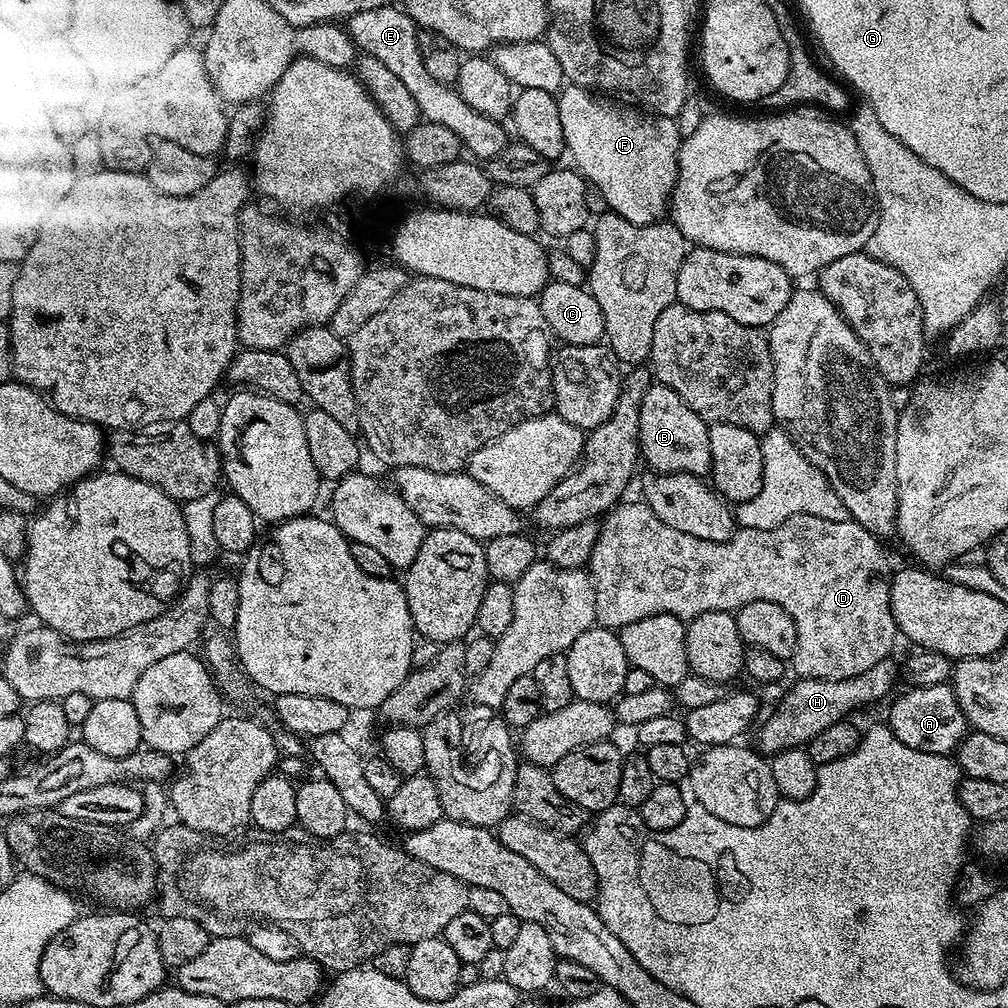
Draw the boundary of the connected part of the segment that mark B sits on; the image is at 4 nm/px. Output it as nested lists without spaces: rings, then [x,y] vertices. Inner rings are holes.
[[[655,382],[644,392],[640,409],[634,412],[636,429],[640,431],[640,455],[652,472],[681,472],[691,476],[707,477],[712,471],[708,421],[704,420],[674,390]]]

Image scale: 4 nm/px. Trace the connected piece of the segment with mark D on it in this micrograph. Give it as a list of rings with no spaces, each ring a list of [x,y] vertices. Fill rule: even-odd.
[[[617,503],[611,512],[607,513],[599,521],[600,533],[592,547],[592,553],[586,565],[587,571],[592,577],[592,586],[596,590],[596,624],[601,628],[619,630],[630,622],[638,622],[638,618],[646,618],[654,614],[674,614],[682,621],[689,621],[703,612],[731,612],[746,606],[746,602],[778,602],[790,618],[794,618],[798,630],[798,646],[796,655],[790,661],[790,668],[797,673],[797,677],[806,679],[844,679],[853,678],[870,670],[870,666],[877,665],[882,659],[893,655],[896,640],[898,641],[898,629],[894,622],[894,614],[890,606],[890,590],[892,589],[892,576],[888,572],[888,560],[880,549],[881,541],[872,533],[867,532],[857,520],[827,520],[826,518],[814,518],[814,514],[798,514],[792,516],[786,522],[782,522],[777,528],[770,530],[754,530],[753,528],[740,528],[732,533],[732,537],[726,542],[706,542],[702,538],[694,538],[694,534],[682,534],[682,530],[674,530],[666,526],[650,510],[647,504]]]

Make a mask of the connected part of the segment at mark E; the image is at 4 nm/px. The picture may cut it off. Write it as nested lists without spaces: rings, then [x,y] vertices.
[[[385,6],[374,10],[362,10],[358,14],[347,17],[346,31],[356,43],[357,49],[365,56],[378,58],[406,86],[411,97],[417,103],[421,117],[427,123],[447,126],[458,134],[461,145],[473,152],[471,155],[477,161],[487,162],[502,154],[504,148],[510,144],[509,129],[499,120],[492,120],[486,114],[478,114],[460,97],[459,92],[451,84],[438,82],[432,78],[422,66],[422,54],[418,54],[418,31],[403,7]]]

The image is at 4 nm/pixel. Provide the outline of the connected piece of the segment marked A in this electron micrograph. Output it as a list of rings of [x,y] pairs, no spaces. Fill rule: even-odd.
[[[947,682],[921,688],[912,686],[907,690],[909,692],[902,693],[888,708],[886,723],[894,738],[910,746],[910,750],[922,750],[922,754],[952,756],[970,731],[969,722],[964,717],[953,685]]]

